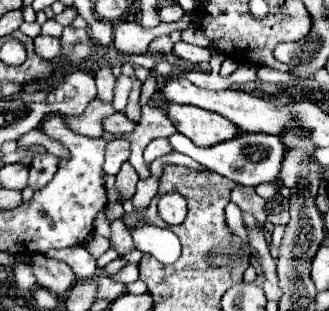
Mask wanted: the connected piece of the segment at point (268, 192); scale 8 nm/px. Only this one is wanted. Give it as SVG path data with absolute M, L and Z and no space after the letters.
M273 180L273 182L267 182L267 184L259 184L255 190L257 190L257 194L259 194L261 198L269 200L269 198L273 198L273 196L279 192L279 188L281 188L281 184L279 184L277 180Z

